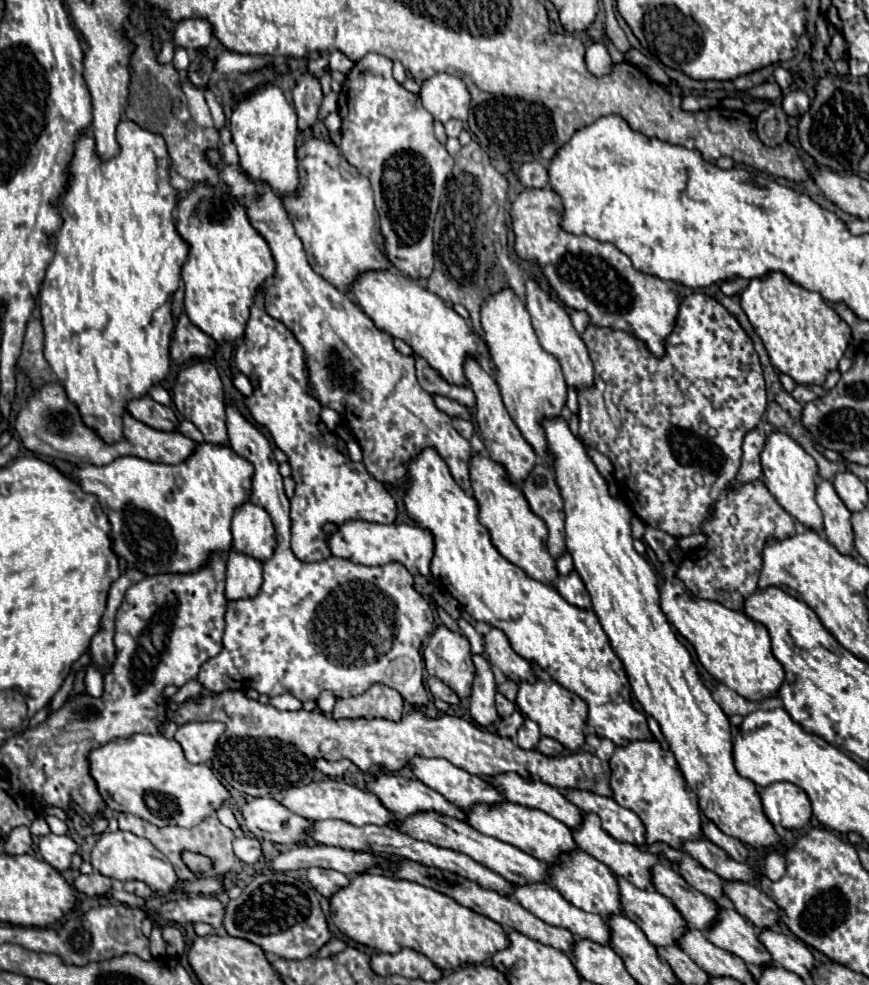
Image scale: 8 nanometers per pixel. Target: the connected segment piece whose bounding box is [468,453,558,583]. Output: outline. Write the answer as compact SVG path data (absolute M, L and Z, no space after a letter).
M474 453L470 457L470 481L474 489L474 499L480 505L480 521L490 531L494 547L500 551L502 557L506 557L516 567L524 569L532 579L542 583L552 583L558 577L556 565L552 555L548 555L546 539L548 529L544 519L540 519L528 505L524 493L518 485L508 481L504 465L482 457L480 453Z

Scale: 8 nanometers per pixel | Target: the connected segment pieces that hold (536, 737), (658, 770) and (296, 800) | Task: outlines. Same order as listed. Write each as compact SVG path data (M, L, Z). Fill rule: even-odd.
M524 719L520 731L518 731L518 745L522 749L534 749L540 741L540 731L538 731L538 725L532 721L532 719Z
M634 741L628 747L616 747L612 759L610 789L620 807L634 811L646 827L646 843L668 843L670 847L682 847L688 839L700 835L700 809L696 793L686 785L678 771L672 751L664 751L658 741Z
M322 779L318 783L312 781L304 787L290 787L280 799L280 803L284 803L284 807L288 807L292 813L306 819L340 819L352 825L388 825L394 819L394 815L384 809L374 795L358 789L356 785L348 785L336 779Z

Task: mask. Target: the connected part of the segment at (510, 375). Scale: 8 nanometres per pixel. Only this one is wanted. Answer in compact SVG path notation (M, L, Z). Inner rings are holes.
M502 287L500 291L488 295L480 307L480 315L484 343L488 345L492 371L500 387L502 401L524 439L538 455L546 459L546 465L552 467L550 455L546 451L542 419L558 417L562 405L566 403L566 381L562 377L560 363L554 355L548 355L548 351L540 347L530 323L530 313L510 287Z

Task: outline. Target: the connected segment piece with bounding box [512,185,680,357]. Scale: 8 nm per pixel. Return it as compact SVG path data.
M550 185L542 189L526 189L522 191L516 201L512 203L512 227L516 233L516 253L524 259L536 261L540 269L544 271L546 279L550 281L552 289L556 295L572 309L586 311L590 315L590 321L598 327L612 327L626 331L630 335L636 335L642 339L648 349L654 355L664 353L664 339L670 335L674 329L674 321L678 315L678 305L680 305L680 295L678 287L674 281L662 281L654 275L646 275L642 271L636 271L630 263L630 259L618 251L612 243L600 243L596 239L590 239L588 235L572 235L562 229L562 213L564 207L560 203L560 195L552 191Z

